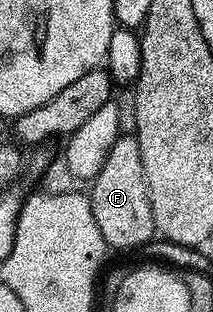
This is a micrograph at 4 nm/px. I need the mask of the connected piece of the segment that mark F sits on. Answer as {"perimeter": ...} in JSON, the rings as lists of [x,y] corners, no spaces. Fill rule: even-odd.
{"perimeter":[[[120,134],[109,150],[104,165],[90,181],[89,195],[93,218],[101,238],[105,238],[108,249],[139,248],[151,239],[156,239],[155,219],[147,193],[145,170],[141,166],[139,140],[133,134]]]}

